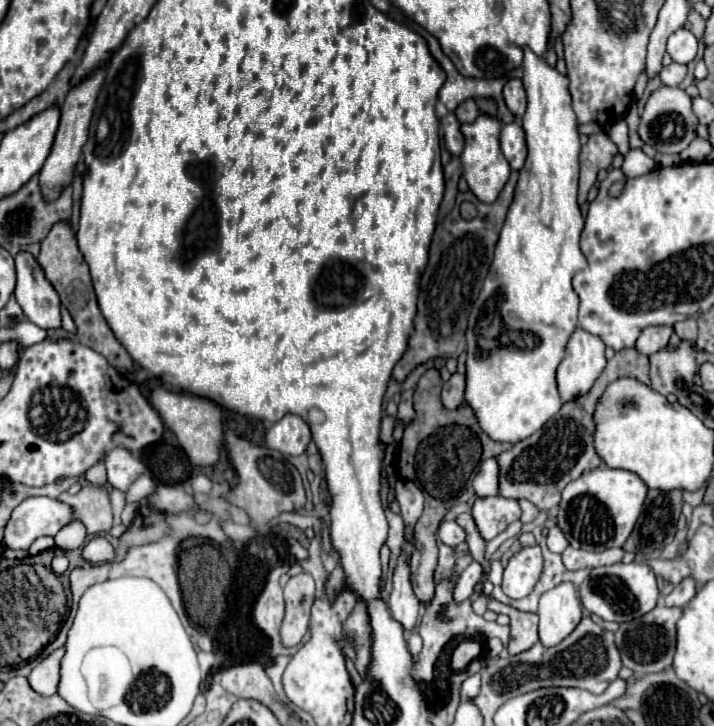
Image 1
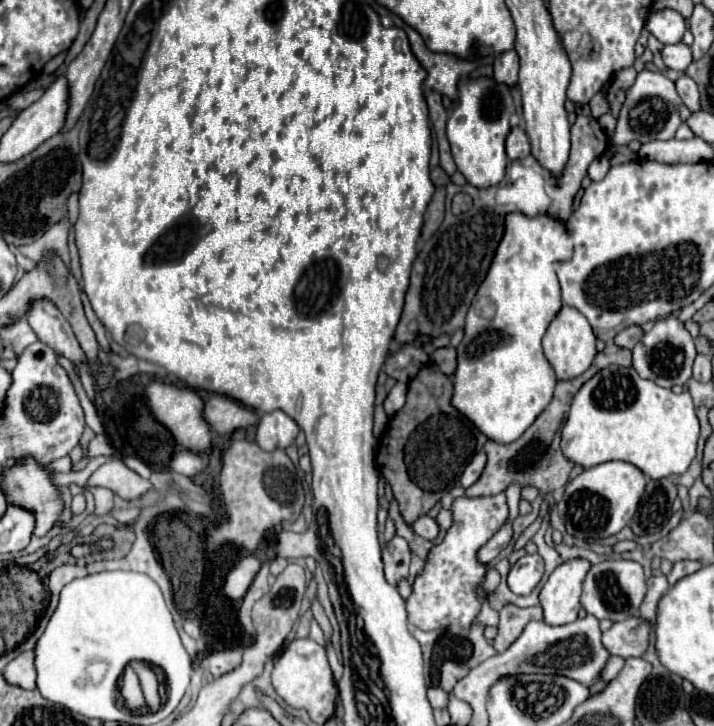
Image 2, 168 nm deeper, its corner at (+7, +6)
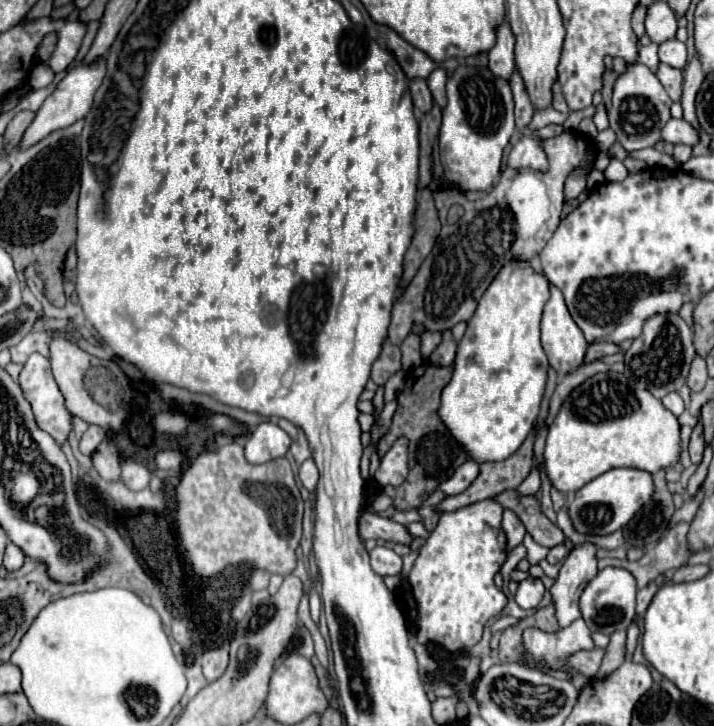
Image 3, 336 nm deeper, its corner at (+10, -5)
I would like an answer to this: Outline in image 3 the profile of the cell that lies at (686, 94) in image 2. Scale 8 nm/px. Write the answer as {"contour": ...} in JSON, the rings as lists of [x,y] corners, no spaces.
{"contour":[[[660,64],[656,76],[662,82],[662,86],[666,88],[668,96],[674,102],[680,102],[680,98],[682,98],[682,70],[676,70],[676,68],[670,68],[666,64]]]}

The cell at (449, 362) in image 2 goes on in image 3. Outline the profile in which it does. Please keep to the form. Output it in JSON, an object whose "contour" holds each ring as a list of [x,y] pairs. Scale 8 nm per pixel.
{"contour":[[[450,332],[442,334],[442,344],[428,356],[428,362],[434,366],[452,366],[456,356],[456,342],[452,340]]]}

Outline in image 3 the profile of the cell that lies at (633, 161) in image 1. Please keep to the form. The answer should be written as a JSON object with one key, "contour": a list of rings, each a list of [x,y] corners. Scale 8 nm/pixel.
{"contour":[[[612,160],[610,162],[610,166],[604,170],[604,176],[606,176],[606,180],[608,182],[618,182],[618,180],[624,180],[626,178],[626,174],[628,174],[628,170],[624,168],[624,164],[620,162],[620,160]]]}

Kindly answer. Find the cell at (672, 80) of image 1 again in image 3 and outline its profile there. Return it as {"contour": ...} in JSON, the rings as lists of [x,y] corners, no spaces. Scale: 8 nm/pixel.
{"contour":[[[672,38],[672,40],[664,42],[664,44],[660,44],[658,56],[660,56],[660,62],[664,62],[664,64],[668,64],[672,68],[684,70],[686,60],[688,60],[688,56],[686,56],[686,44],[682,44],[676,38]]]}

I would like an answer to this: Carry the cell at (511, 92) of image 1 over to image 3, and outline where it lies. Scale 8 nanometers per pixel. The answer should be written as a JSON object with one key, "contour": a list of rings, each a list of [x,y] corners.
{"contour":[[[508,22],[496,30],[496,46],[488,52],[488,68],[496,78],[508,80],[514,72],[514,34]]]}

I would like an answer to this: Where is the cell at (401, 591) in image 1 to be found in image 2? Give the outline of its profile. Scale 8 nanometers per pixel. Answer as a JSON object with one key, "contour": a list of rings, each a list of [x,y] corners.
{"contour":[[[393,537],[389,543],[383,545],[383,563],[385,563],[385,577],[391,585],[397,585],[399,579],[407,577],[411,561],[411,549],[405,539]]]}

